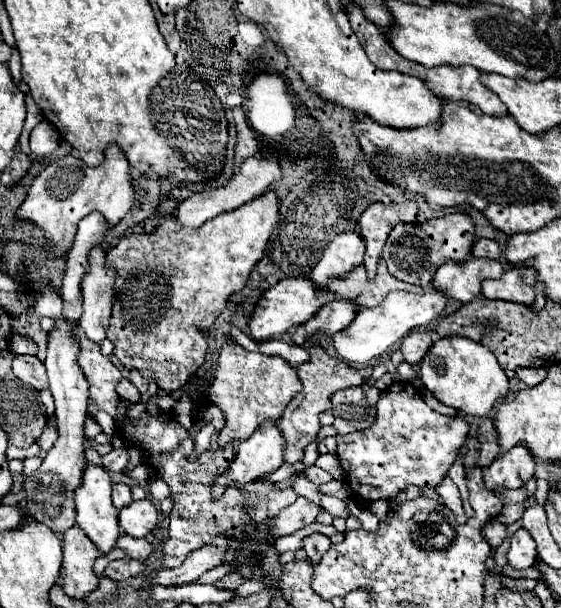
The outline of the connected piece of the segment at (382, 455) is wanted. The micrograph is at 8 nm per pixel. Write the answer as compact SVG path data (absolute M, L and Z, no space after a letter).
M408 381L392 383L380 393L376 405L378 421L370 429L336 437L336 453L344 467L346 483L360 507L366 507L368 501L394 499L408 485L438 487L468 437L468 423L462 417L446 417L432 411Z

